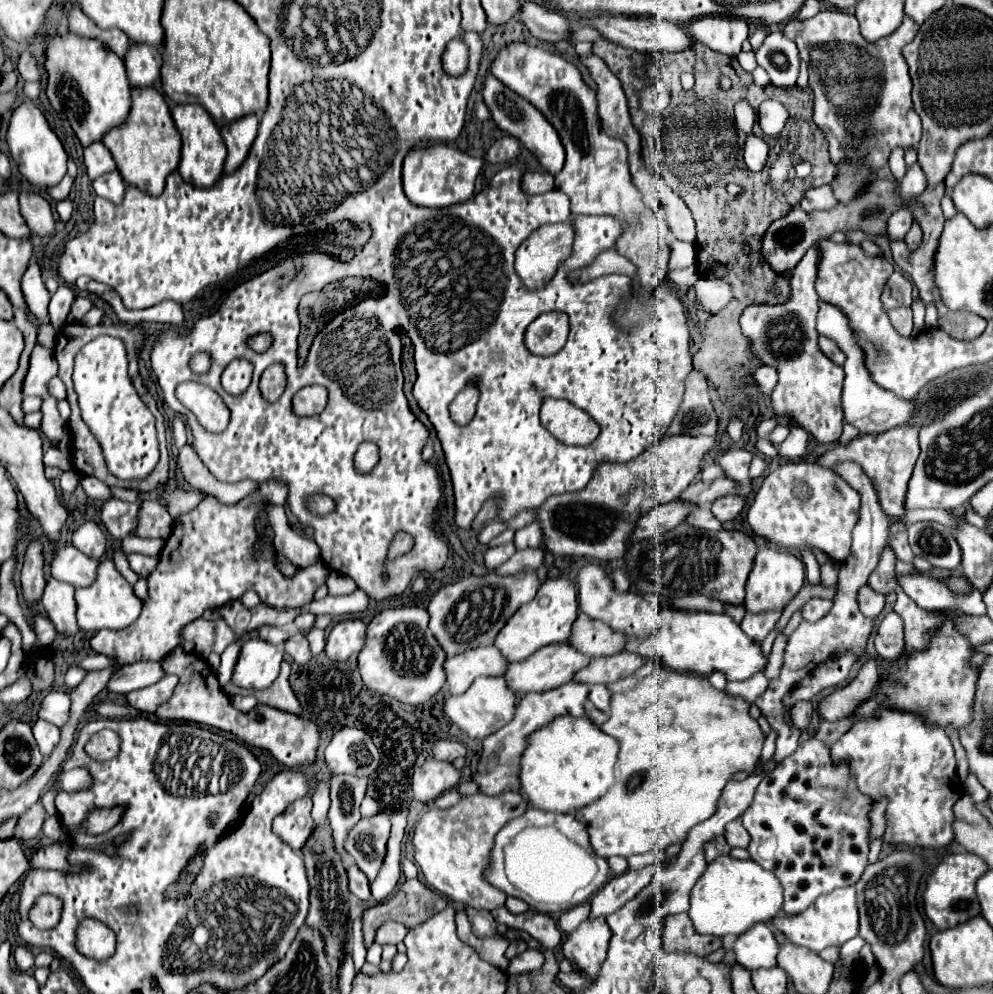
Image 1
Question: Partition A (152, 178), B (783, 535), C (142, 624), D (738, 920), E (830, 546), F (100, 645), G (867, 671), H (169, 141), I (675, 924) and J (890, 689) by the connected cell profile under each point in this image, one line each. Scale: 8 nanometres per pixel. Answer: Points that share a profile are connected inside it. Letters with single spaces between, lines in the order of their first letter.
A H
B E
C F
D
G
I
J

